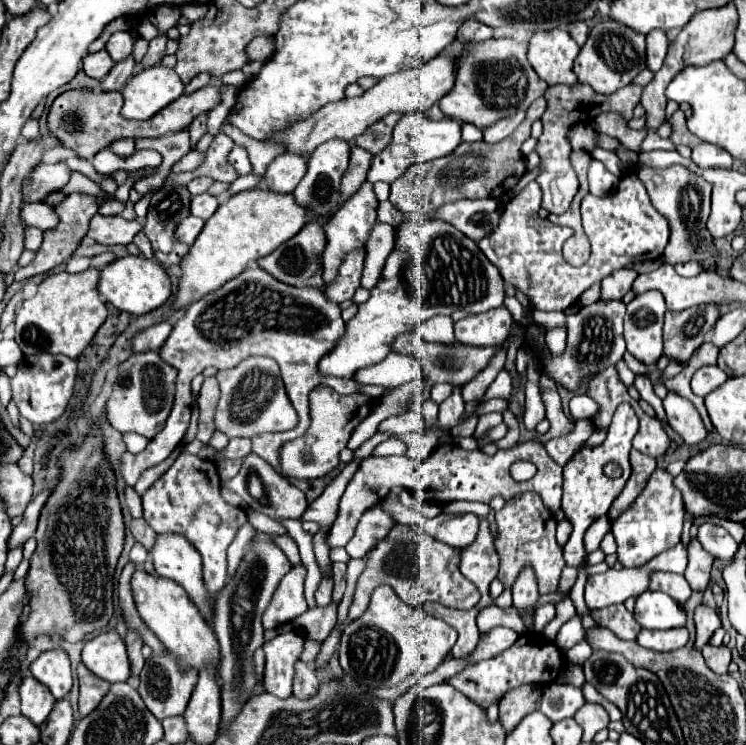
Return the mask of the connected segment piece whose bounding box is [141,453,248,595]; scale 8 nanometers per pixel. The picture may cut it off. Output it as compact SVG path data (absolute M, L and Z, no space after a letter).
M182 453L141 497L144 519L154 531L176 531L200 551L204 585L210 595L216 595L226 583L226 549L236 537L240 525L248 521L244 509L232 507L220 497L216 465L196 455Z

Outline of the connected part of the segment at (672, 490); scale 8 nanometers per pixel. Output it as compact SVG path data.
M656 469L650 475L644 491L636 497L636 501L612 523L618 561L624 567L640 567L680 541L686 511L684 511L682 495L672 481L674 477L666 469Z

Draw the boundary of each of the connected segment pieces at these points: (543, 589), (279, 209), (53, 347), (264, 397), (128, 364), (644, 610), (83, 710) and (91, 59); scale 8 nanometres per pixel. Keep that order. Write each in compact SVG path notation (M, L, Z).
M524 493L508 505L504 505L502 511L496 513L498 523L498 537L496 537L496 549L500 555L500 581L506 587L512 587L522 567L532 565L538 577L540 593L552 593L558 587L560 573L564 569L564 557L562 547L556 543L556 519L554 515L544 509L540 497L536 493Z
M256 187L232 195L206 221L190 253L182 261L182 279L174 307L188 307L196 299L226 281L238 277L246 265L272 253L308 223L308 211L292 201L292 193L272 193L268 187Z
M86 269L82 273L54 273L48 275L34 297L26 299L16 313L16 343L24 355L36 353L62 353L66 357L80 357L90 345L98 327L106 321L106 305L98 293L100 273L98 269Z
M248 357L240 365L218 371L216 379L220 383L220 401L216 409L216 431L232 437L254 437L266 431L288 431L296 427L298 413L288 401L284 381L280 381L280 369L276 361L268 357Z
M134 353L118 367L118 379L112 385L112 395L106 401L106 421L116 431L134 431L152 439L158 431L162 431L166 417L170 415L174 401L174 383L176 369L168 367L158 353Z
M644 591L636 597L634 617L642 629L674 629L686 623L684 609L660 591Z
M82 663L78 665L78 681L80 681L80 701L78 701L80 715L86 717L90 711L98 707L102 697L108 693L110 683L92 675L92 671L88 671Z
M102 49L102 51L94 53L94 55L88 55L82 61L82 69L86 71L86 75L94 77L94 79L106 77L110 73L112 65L114 65L114 61L112 61L112 57L108 57L106 49Z

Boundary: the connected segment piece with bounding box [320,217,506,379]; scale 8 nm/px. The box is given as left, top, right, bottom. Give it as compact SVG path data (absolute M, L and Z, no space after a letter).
M428 217L404 219L404 223L396 229L396 247L386 259L386 265L382 269L382 279L370 291L370 299L358 307L356 317L350 323L346 323L346 335L320 361L320 371L324 375L336 375L336 377L350 379L354 377L358 369L364 369L364 367L370 367L382 361L390 353L390 347L396 335L418 327L422 321L436 317L436 315L452 315L458 309L472 313L472 315L484 313L484 311L500 307L504 303L504 297L506 297L504 281L500 277L500 271L484 257L484 253L478 249L478 245L472 239L468 239L458 229L442 221L434 221Z

